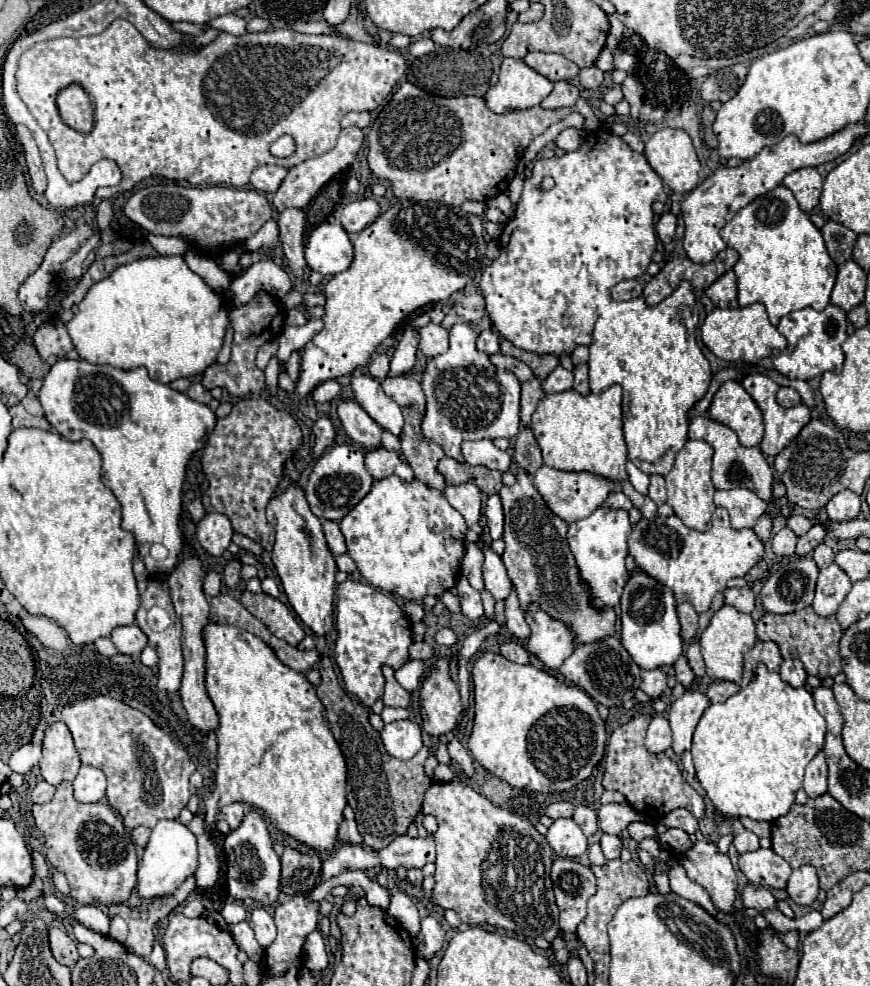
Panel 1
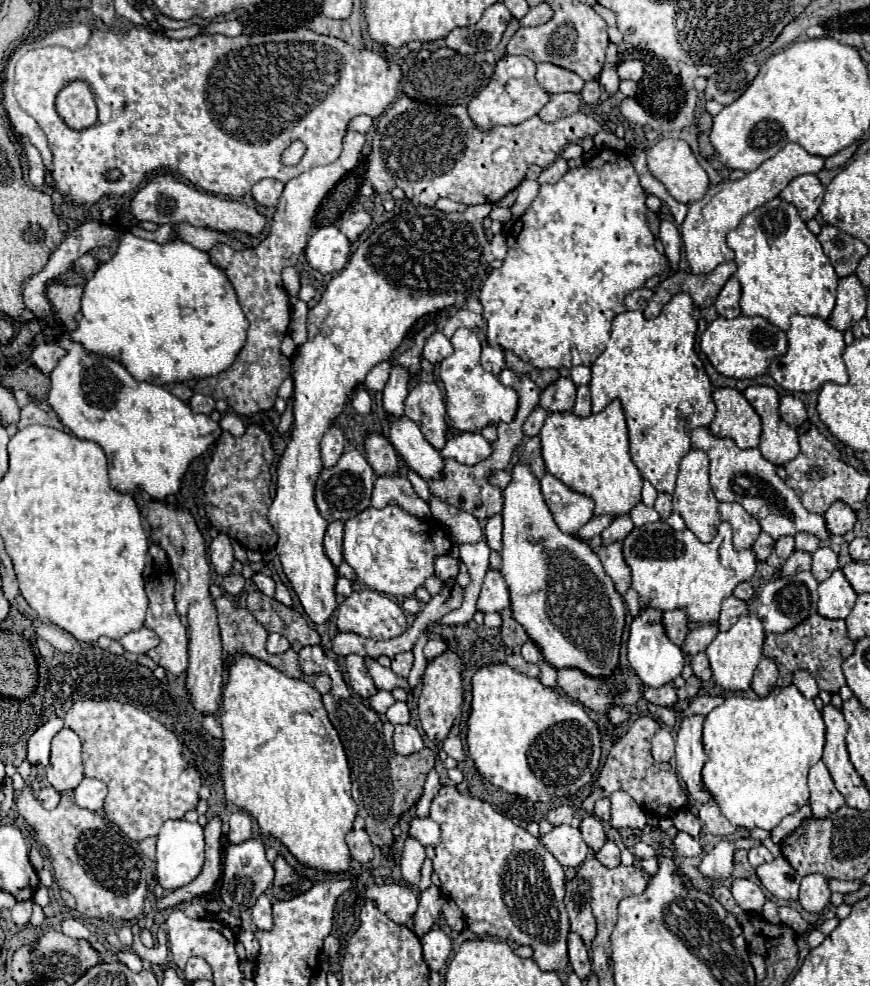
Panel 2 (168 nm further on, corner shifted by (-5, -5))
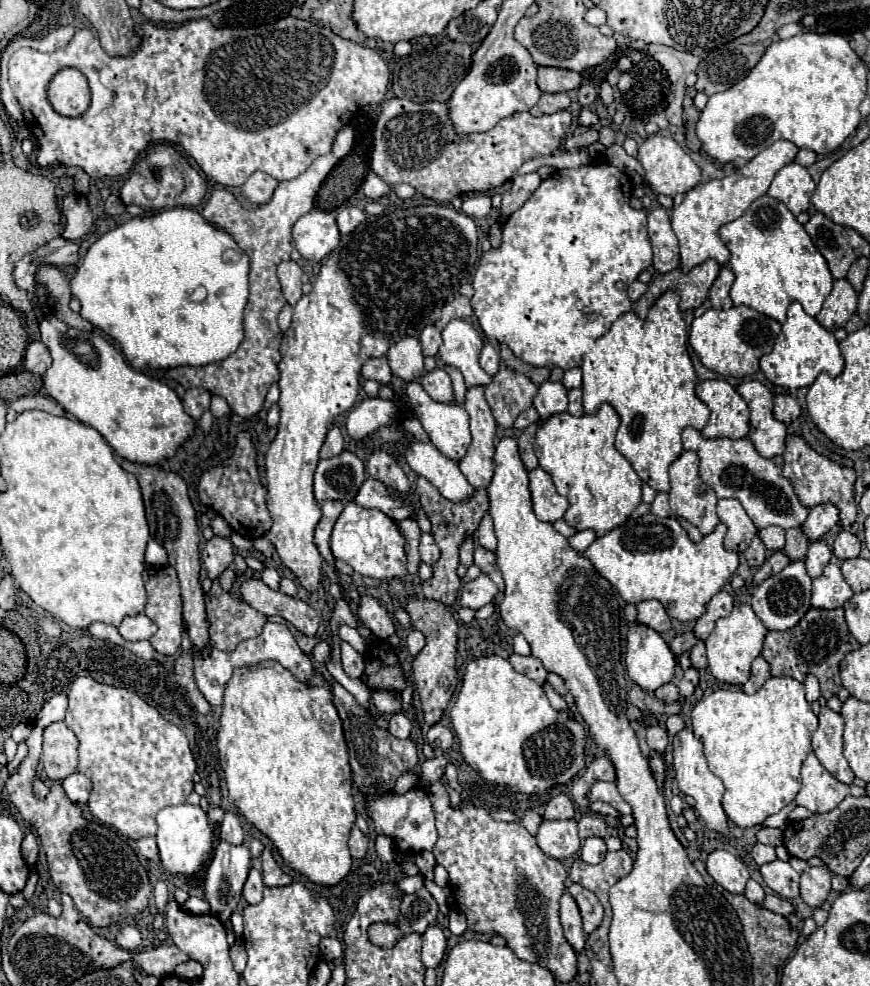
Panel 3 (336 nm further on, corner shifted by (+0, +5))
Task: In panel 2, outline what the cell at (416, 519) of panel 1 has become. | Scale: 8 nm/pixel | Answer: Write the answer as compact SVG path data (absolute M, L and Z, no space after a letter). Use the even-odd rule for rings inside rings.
M390 502L384 508L366 508L344 526L344 560L354 568L358 580L388 596L414 596L426 578L434 576L434 560L450 554L452 542L440 522L418 518Z

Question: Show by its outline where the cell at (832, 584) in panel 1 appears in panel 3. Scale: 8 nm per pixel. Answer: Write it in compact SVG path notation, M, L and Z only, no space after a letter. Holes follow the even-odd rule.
M833 562L827 564L823 574L813 580L813 596L811 596L813 608L833 610L843 606L851 596L853 596L853 590L845 582L839 566Z

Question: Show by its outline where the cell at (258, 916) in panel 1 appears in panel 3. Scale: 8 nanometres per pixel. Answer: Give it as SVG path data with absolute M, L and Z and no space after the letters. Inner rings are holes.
M249 868L249 876L247 876L247 882L243 886L243 898L249 902L249 904L259 904L261 898L263 898L263 878L261 878L261 872L257 868Z

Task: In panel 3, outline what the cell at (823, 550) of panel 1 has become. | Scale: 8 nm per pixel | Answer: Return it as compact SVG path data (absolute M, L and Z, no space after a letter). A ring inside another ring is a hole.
M815 542L815 544L811 544L809 546L809 550L807 550L807 558L805 558L805 566L807 566L807 574L811 576L811 578L817 578L817 576L821 576L823 574L823 568L829 564L829 560L831 560L831 550L827 548L827 544L825 542Z

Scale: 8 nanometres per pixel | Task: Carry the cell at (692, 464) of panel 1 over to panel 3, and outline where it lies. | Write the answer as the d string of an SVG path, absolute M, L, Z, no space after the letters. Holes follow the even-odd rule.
M689 450L683 452L669 468L669 480L671 480L671 492L669 492L669 500L671 500L671 510L675 506L675 512L679 518L691 522L693 526L699 528L699 532L703 536L711 534L715 530L715 526L719 524L717 512L715 512L715 504L717 504L717 496L715 492L699 478L699 458L697 454L691 454Z

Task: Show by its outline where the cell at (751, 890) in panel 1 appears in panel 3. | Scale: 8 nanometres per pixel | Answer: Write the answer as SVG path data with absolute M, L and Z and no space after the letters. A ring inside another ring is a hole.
M715 850L707 858L709 876L731 894L743 894L749 880L747 866L727 850Z

